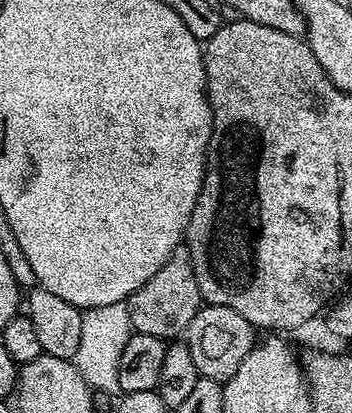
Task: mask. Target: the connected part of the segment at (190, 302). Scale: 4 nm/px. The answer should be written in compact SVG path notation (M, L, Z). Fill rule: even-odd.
M178 246L171 258L167 258L167 262L163 262L163 266L159 266L159 270L155 270L155 274L151 274L151 278L147 278L143 286L139 286L139 290L131 293L127 303L129 321L134 332L151 334L166 342L180 337L177 336L180 332L181 335L188 333L191 318L195 318L195 314L203 306L188 247Z

